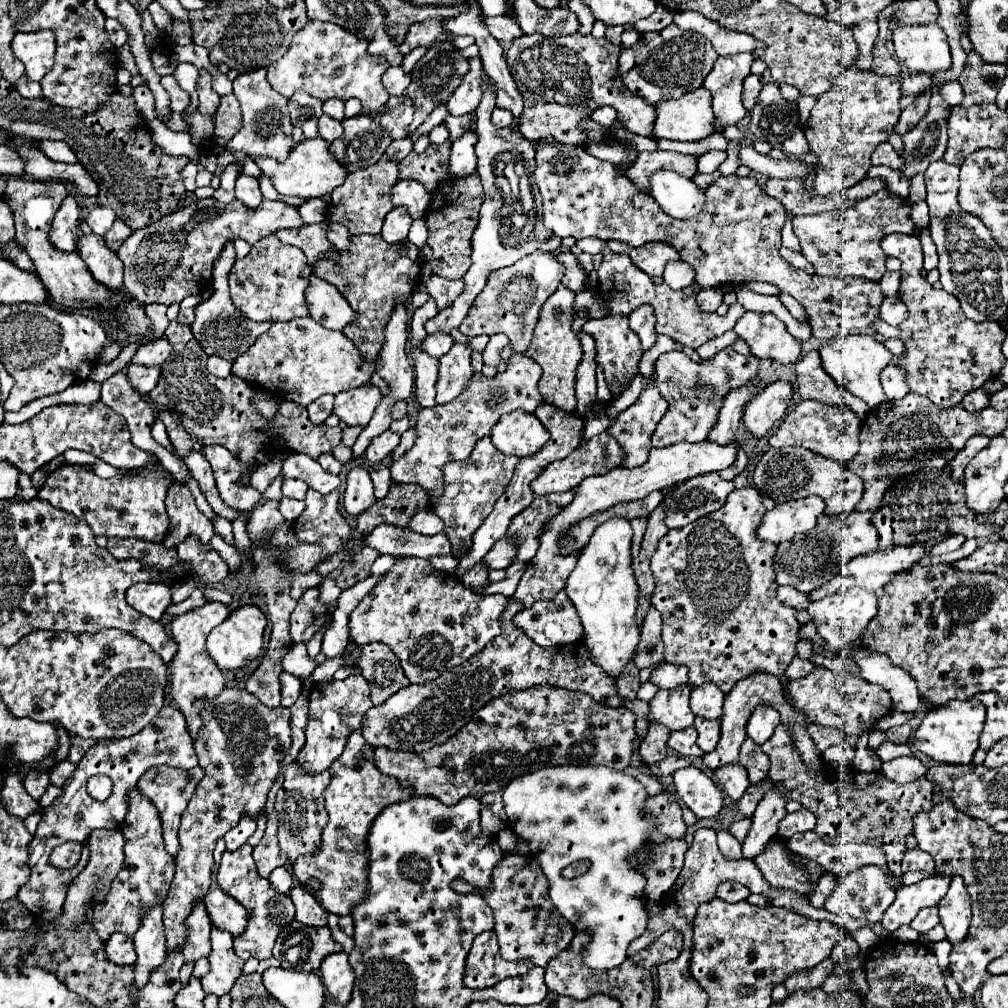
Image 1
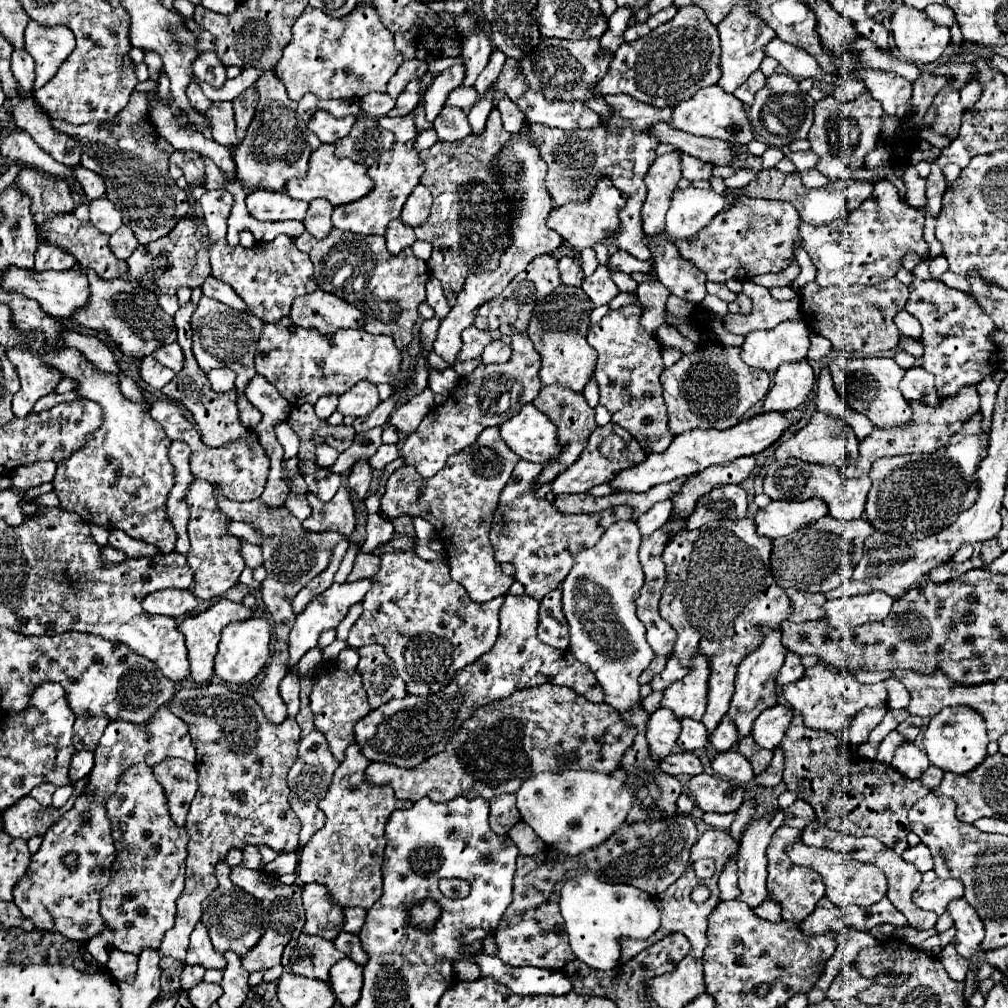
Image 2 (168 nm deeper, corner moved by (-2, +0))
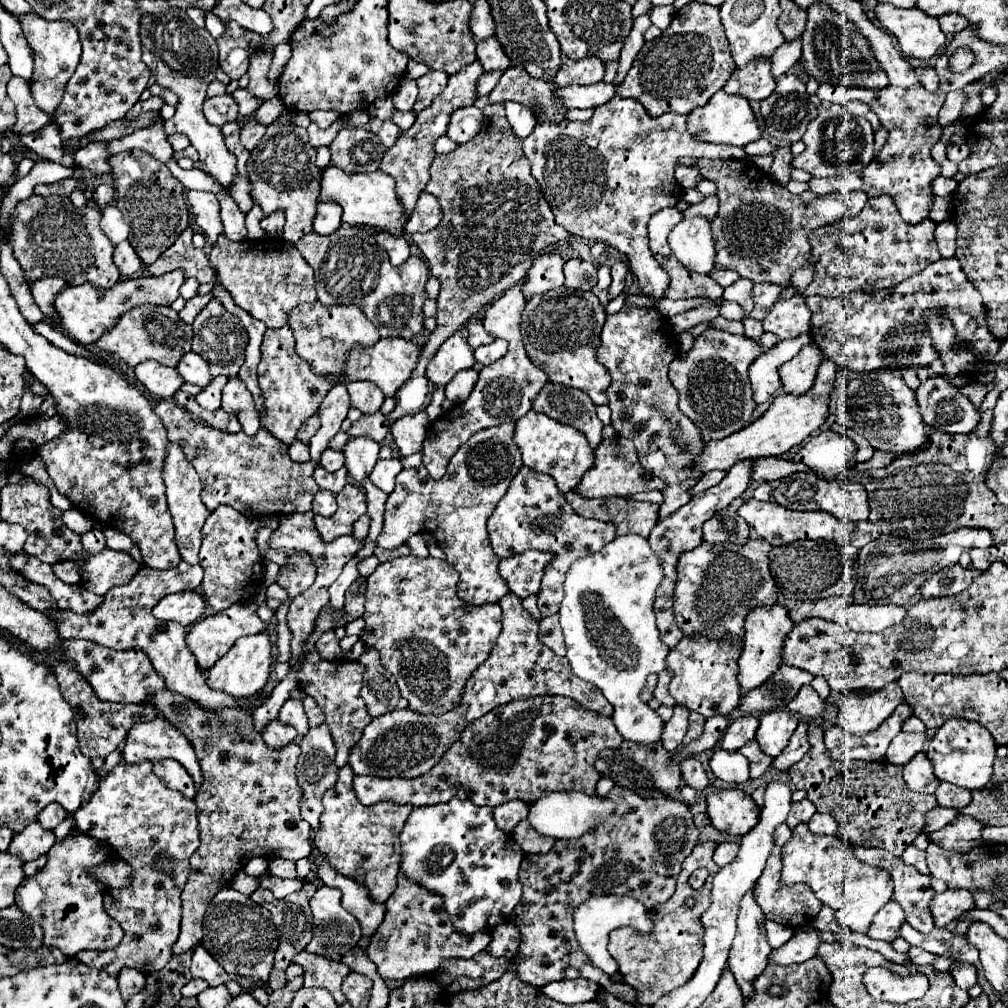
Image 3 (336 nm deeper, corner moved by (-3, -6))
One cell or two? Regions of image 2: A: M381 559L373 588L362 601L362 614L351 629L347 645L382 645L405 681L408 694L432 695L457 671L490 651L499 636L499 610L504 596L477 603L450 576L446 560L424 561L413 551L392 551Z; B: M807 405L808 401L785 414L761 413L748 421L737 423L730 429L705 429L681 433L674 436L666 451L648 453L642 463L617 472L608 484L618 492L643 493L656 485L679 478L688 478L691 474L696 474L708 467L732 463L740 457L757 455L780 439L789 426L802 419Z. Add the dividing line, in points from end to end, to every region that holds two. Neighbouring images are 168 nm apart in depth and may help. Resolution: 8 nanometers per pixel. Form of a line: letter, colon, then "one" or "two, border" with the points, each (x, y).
A: one
B: one

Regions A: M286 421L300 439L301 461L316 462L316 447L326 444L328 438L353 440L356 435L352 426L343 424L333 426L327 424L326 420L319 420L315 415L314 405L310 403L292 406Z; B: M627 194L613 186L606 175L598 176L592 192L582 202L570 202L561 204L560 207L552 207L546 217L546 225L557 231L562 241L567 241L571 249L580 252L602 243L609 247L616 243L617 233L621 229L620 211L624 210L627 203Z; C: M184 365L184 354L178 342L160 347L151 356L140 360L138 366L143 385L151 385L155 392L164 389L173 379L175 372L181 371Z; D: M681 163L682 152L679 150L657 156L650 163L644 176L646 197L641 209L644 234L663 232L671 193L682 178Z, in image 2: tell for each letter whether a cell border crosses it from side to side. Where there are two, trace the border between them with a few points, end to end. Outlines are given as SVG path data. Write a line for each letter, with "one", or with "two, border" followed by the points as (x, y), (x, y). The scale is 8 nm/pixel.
A: one
B: one
C: two, border (149, 356), (163, 364), (176, 371)
D: one

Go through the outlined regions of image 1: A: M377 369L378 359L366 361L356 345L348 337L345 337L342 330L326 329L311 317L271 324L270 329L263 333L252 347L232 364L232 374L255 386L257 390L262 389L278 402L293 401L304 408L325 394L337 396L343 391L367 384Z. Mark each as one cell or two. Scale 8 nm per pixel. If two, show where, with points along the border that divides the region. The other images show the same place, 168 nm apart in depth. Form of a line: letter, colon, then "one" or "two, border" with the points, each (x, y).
A: one

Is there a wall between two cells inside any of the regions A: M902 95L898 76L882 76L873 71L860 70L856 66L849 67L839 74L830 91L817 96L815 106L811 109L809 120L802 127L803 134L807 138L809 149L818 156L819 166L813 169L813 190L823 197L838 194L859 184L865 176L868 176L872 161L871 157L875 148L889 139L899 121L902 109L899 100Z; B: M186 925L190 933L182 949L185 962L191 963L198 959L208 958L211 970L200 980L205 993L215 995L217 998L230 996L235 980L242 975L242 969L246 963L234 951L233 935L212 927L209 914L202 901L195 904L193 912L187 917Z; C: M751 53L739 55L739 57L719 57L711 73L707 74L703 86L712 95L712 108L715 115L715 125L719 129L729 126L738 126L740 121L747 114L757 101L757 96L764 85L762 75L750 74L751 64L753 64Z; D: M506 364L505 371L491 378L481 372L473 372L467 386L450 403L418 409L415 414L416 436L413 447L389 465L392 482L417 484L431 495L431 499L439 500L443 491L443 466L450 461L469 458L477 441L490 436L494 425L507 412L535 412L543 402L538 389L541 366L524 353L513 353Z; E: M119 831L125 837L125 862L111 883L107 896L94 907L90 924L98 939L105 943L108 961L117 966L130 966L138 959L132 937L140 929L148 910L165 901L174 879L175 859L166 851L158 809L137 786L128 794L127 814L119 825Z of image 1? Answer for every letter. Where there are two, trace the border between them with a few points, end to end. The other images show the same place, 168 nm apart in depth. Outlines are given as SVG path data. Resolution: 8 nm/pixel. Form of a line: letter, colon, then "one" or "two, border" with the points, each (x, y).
A: one
B: two, border (212, 927), (209, 934), (211, 950), (208, 957)
C: two, border (749, 73), (741, 83), (741, 104), (749, 112)
D: one
E: two, border (131, 938), (127, 934), (117, 931), (104, 942)

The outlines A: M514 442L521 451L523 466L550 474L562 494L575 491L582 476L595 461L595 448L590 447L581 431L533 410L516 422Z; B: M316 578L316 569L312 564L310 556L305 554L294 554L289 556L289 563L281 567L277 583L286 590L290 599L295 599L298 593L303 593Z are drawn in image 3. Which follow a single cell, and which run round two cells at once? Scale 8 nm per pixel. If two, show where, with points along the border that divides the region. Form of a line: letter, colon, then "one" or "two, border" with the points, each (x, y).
A: one
B: one

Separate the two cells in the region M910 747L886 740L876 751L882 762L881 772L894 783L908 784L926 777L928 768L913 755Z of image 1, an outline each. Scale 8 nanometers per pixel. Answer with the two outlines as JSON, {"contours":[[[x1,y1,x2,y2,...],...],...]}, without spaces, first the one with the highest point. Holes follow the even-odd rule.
{"contours":[[[886,740,877,749,876,754,880,757,881,762,891,761,892,759,897,759,898,757,913,757,913,751,910,749,909,744,893,743,892,741]],[[915,756,882,762,881,772,894,783,908,784,926,777,928,768]]]}

